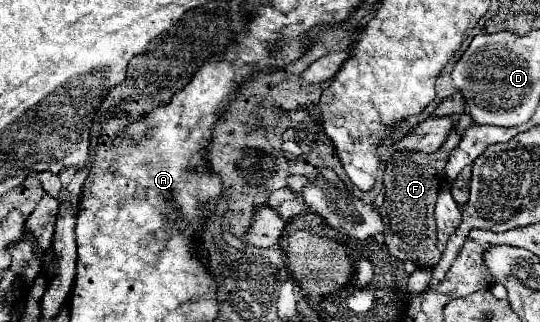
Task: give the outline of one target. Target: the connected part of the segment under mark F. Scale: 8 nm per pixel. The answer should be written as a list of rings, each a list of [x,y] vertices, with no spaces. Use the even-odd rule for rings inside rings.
[[[453,130],[447,142],[433,154],[425,152],[397,152],[385,168],[385,244],[391,256],[399,260],[409,260],[419,268],[437,266],[441,252],[437,250],[437,226],[435,226],[435,200],[445,179],[445,164],[451,150],[459,144],[459,136]],[[407,212],[407,214],[401,214]]]

